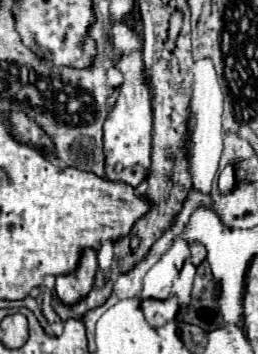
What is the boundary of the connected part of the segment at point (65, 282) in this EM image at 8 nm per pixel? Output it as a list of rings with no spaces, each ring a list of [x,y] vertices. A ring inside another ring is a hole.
[[[85,250],[85,254],[81,256],[81,266],[77,266],[77,270],[73,274],[57,276],[55,292],[57,292],[59,300],[65,306],[73,306],[73,304],[81,302],[83,298],[87,298],[87,294],[91,292],[91,288],[95,284],[97,270],[99,270],[97,252]]]

